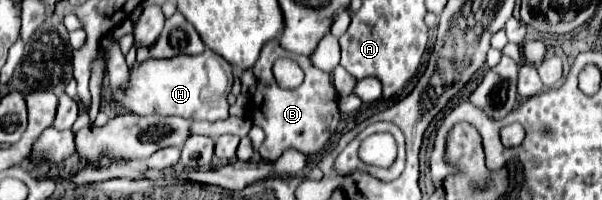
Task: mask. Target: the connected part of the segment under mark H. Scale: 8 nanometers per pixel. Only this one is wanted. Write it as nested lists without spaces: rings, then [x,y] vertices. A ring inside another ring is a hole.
[[[206,49],[202,55],[176,55],[168,59],[148,57],[130,69],[126,89],[114,91],[114,101],[134,115],[178,115],[194,121],[224,121],[228,119],[226,95],[232,87],[232,67],[220,55]]]

